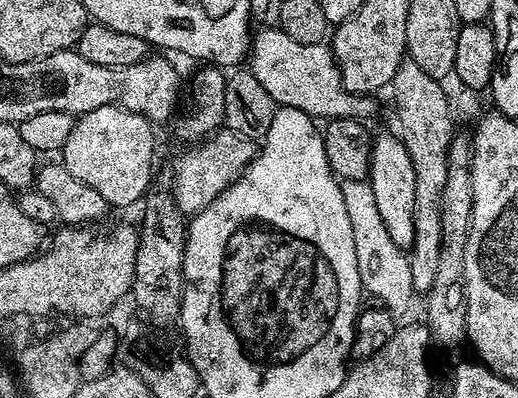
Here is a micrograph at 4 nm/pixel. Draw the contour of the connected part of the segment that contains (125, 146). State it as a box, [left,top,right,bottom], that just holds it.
[59,105,154,207]

